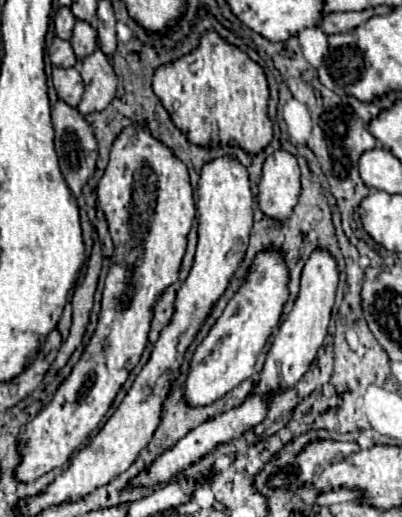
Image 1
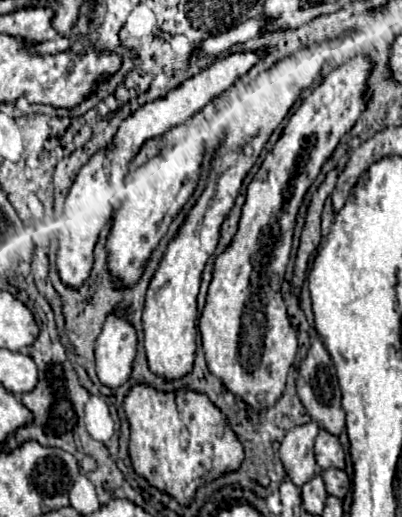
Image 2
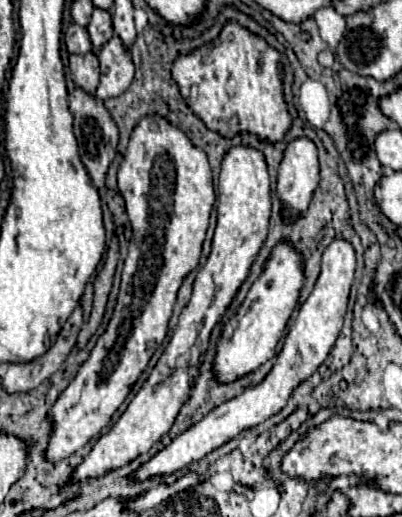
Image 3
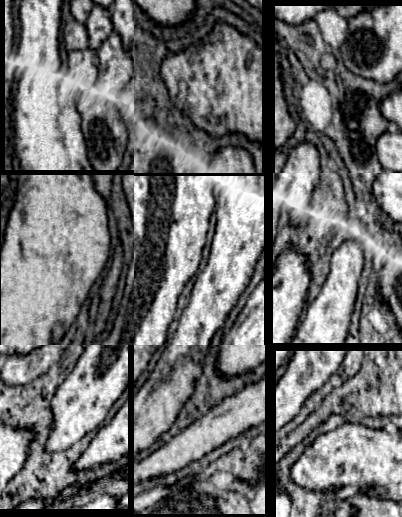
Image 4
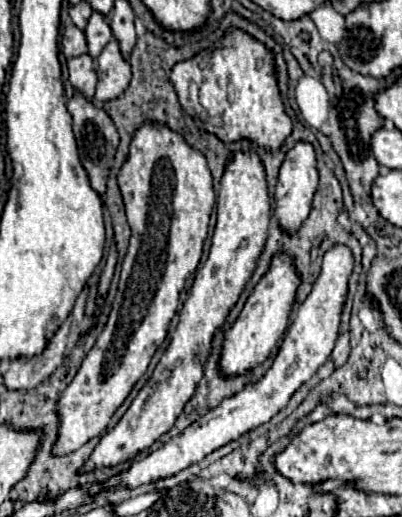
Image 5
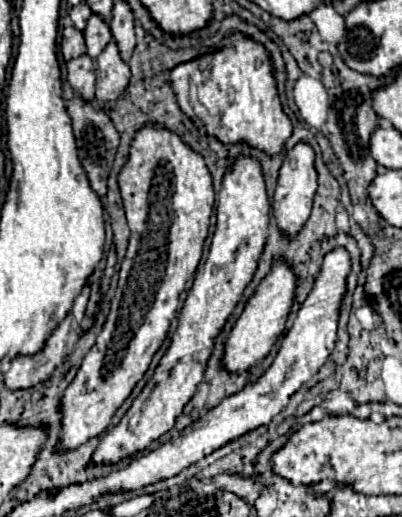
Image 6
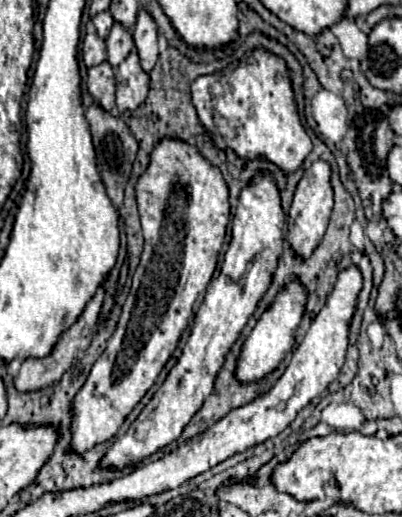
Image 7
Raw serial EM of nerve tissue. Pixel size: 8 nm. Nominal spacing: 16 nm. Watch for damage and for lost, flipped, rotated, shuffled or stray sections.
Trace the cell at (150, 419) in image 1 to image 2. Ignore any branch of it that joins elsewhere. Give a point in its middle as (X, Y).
(168, 341)

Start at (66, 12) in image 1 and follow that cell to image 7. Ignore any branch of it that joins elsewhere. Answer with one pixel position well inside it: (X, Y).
(104, 21)

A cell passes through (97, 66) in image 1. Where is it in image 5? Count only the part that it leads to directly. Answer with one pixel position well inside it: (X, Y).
(114, 74)

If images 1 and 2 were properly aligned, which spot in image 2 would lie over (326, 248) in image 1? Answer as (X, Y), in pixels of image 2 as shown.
(67, 292)

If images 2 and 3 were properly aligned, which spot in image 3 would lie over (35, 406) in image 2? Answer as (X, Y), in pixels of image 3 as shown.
(379, 116)

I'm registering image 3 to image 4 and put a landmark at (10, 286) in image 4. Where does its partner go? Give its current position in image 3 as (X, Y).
(5, 281)

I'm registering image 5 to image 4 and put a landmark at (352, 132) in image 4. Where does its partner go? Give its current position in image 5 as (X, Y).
(349, 129)

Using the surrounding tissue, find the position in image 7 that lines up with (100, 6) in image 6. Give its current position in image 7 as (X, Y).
(124, 13)

